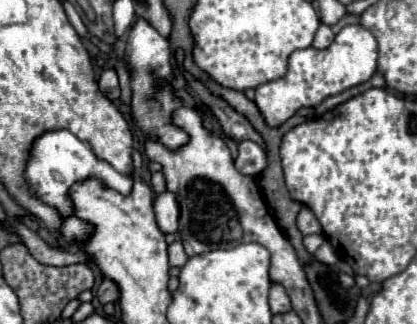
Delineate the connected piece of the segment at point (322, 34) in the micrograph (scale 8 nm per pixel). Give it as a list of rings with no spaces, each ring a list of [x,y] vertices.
[[[321,23],[321,25],[319,25],[319,29],[317,29],[317,33],[315,33],[313,45],[315,45],[317,49],[325,49],[325,47],[329,47],[329,45],[331,45],[333,37],[335,37],[335,35],[333,35],[331,27],[329,27],[329,25],[325,25],[325,23]]]

